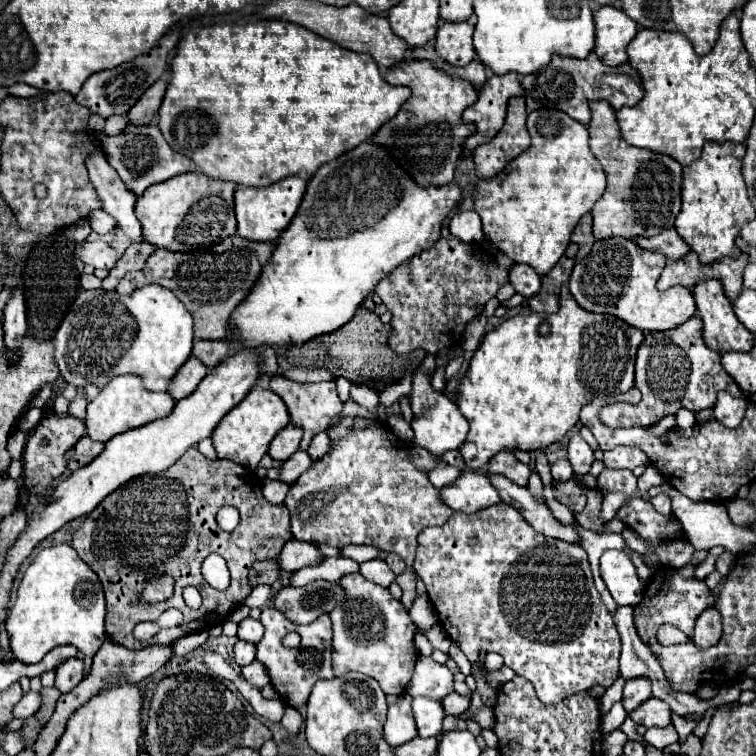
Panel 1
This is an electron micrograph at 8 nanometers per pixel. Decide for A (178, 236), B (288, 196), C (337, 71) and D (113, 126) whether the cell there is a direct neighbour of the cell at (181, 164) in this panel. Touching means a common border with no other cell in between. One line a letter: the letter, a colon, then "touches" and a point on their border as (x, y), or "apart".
A: touches (165, 180)
B: apart
C: touches (174, 149)
D: touches (117, 132)

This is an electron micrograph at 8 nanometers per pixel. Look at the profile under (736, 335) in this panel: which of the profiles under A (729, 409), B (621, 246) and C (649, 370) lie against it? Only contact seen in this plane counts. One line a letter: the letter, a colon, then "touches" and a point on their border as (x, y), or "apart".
A: apart
B: touches (695, 300)
C: touches (703, 338)

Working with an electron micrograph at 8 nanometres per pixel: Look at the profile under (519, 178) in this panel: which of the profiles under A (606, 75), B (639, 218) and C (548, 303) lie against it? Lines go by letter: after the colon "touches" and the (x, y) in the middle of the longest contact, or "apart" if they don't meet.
A: touches (562, 110)
B: touches (599, 163)
C: touches (558, 261)

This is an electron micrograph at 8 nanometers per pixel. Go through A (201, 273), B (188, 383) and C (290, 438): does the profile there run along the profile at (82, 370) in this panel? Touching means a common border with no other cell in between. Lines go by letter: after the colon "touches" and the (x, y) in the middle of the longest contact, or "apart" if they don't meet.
A: touches (172, 292)
B: touches (177, 372)
C: apart

